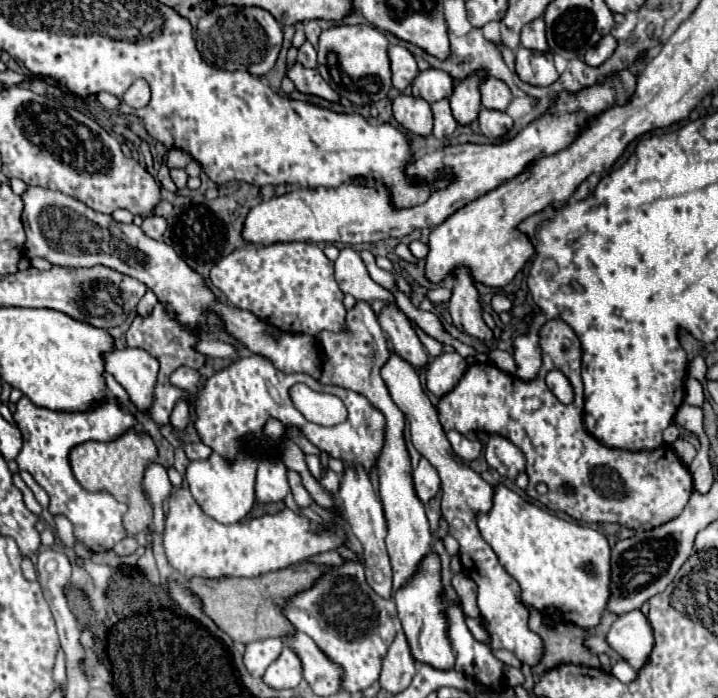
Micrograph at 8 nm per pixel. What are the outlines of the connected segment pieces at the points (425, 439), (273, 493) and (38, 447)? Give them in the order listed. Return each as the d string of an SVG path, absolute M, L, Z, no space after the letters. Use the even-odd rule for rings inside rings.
M393 353L381 367L381 377L391 393L395 405L405 413L411 429L411 441L415 449L439 471L443 499L441 499L441 515L449 523L449 533L459 543L459 557L463 563L463 571L477 583L479 587L479 611L481 621L489 635L491 649L506 649L530 667L535 666L543 655L543 641L539 635L528 628L529 613L519 603L519 583L501 567L493 549L481 539L477 529L475 515L477 511L489 511L493 505L493 487L483 481L475 471L471 471L451 449L445 431L439 423L437 411L425 395L417 369L401 359L401 355Z
M261 459L257 467L257 481L255 481L255 497L261 503L277 503L283 501L289 493L287 483L287 467L281 461Z
M21 397L15 405L13 421L17 423L21 435L23 435L23 449L17 455L17 465L21 471L29 471L33 479L47 491L51 505L51 515L65 515L73 523L75 539L83 543L93 553L105 553L115 547L121 539L127 537L125 527L121 523L121 517L127 511L125 503L115 501L109 493L91 493L85 491L69 465L69 451L85 441L115 441L119 439L127 429L131 429L137 419L135 415L121 407L113 397L105 397L97 407L89 411L69 413L69 411L53 411L45 407L33 405L27 397Z

